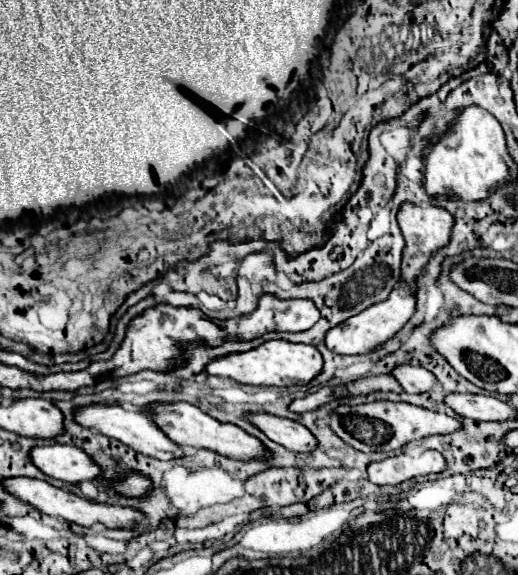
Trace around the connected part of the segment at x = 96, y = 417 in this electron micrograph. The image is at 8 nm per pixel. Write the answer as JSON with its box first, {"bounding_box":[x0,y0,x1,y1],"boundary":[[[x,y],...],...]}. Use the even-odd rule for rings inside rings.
{"bounding_box":[74,403,184,459],"boundary":[[[90,403],[90,405],[82,405],[82,407],[76,407],[74,409],[74,421],[82,427],[88,427],[88,429],[98,429],[100,433],[108,435],[108,437],[114,437],[122,443],[126,443],[128,447],[144,453],[144,455],[150,455],[150,457],[156,457],[156,459],[176,459],[176,457],[182,457],[184,451],[182,447],[178,447],[176,443],[172,443],[154,423],[152,419],[148,419],[148,415],[144,415],[142,411],[138,409],[124,409],[120,405],[106,405],[106,403]]]}

